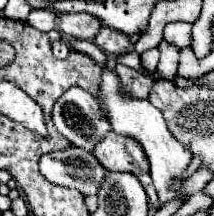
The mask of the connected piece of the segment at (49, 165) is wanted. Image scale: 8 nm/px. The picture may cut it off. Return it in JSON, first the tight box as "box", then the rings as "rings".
{"box":[39,146,105,196],"rings":[[[77,146],[41,156],[39,168],[49,182],[75,188],[83,196],[97,194],[105,178],[105,168],[99,164],[99,160],[91,152]]]}

